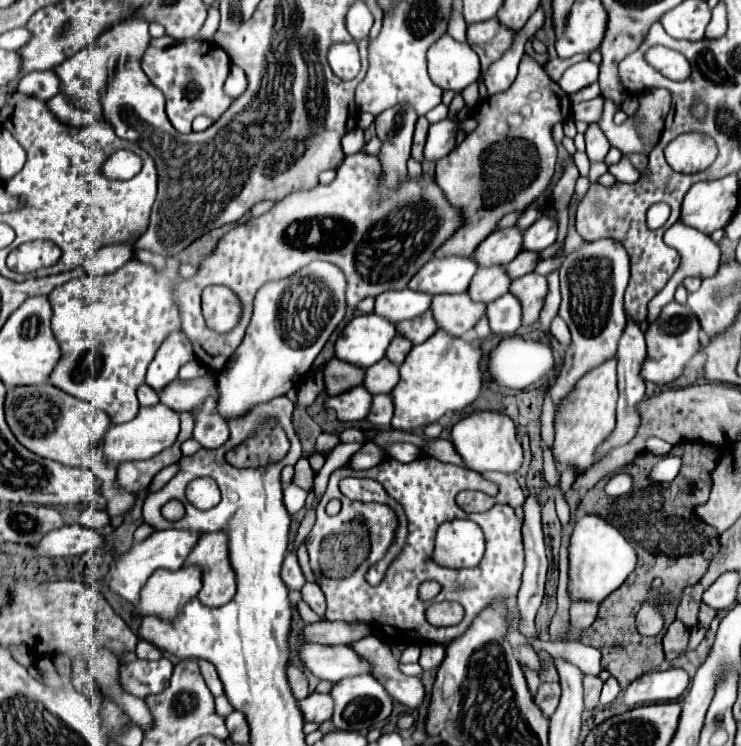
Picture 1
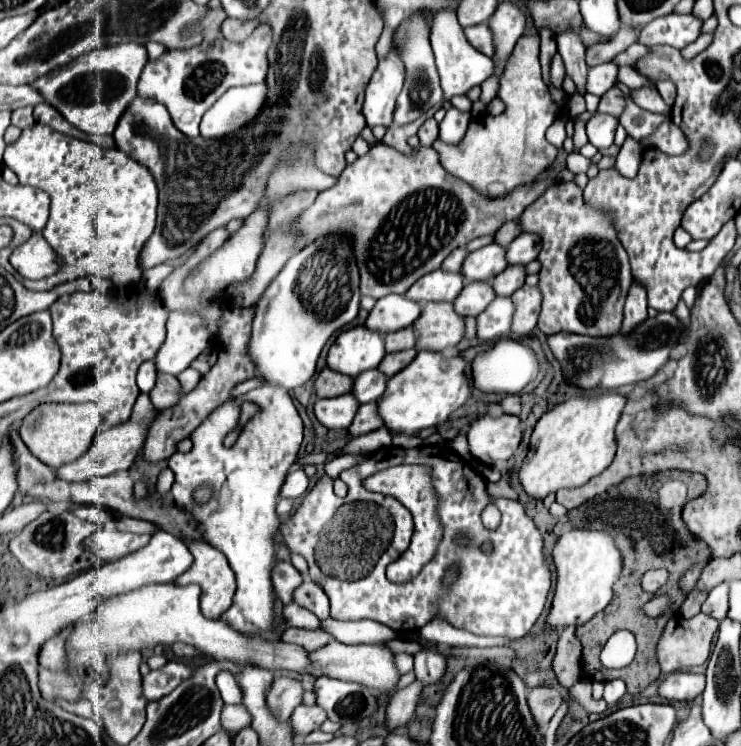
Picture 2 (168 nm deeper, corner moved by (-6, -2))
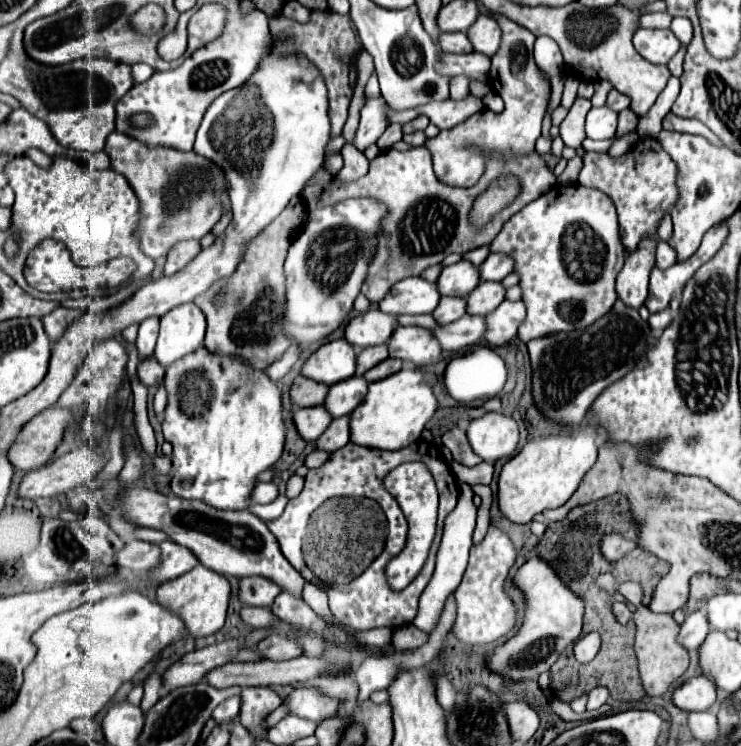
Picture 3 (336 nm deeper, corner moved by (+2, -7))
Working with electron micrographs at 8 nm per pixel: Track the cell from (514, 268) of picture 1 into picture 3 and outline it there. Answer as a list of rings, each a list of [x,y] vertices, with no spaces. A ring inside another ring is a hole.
[[[483,281],[467,295],[467,313],[469,315],[489,315],[505,299],[505,287],[497,281]]]

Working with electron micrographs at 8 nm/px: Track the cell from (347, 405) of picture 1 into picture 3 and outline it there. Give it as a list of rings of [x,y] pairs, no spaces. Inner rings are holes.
[[[323,405],[297,409],[293,413],[293,423],[295,423],[299,437],[303,437],[305,441],[311,443],[327,429],[327,425],[331,423],[331,415],[325,411]]]

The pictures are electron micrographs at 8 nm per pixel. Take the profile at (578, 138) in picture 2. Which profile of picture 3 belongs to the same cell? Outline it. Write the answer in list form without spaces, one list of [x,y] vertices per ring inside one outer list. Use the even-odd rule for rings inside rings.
[[[575,99],[571,111],[561,123],[561,137],[567,147],[581,147],[581,141],[585,139],[585,115],[591,109],[591,101],[587,99]]]

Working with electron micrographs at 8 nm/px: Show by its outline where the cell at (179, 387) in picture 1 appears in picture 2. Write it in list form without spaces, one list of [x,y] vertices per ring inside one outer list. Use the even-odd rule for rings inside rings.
[[[157,374],[157,384],[149,396],[157,410],[167,410],[169,406],[175,406],[183,398],[183,390],[175,376]]]

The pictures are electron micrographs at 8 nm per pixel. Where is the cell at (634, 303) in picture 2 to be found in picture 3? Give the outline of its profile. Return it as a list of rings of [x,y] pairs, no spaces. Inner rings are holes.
[[[657,237],[643,239],[643,243],[639,243],[639,251],[631,251],[627,255],[623,269],[617,275],[617,295],[629,307],[639,309],[647,299],[649,275],[651,267],[655,267],[655,249]]]

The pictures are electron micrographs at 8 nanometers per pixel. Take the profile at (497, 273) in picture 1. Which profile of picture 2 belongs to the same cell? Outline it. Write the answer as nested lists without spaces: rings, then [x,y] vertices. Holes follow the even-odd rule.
[[[467,282],[453,304],[461,316],[479,316],[495,298],[497,294],[491,282]]]

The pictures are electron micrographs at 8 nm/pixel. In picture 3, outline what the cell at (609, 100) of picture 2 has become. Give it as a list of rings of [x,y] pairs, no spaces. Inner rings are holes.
[[[611,89],[609,91],[609,97],[607,97],[607,107],[611,107],[613,111],[623,111],[625,107],[629,107],[629,103],[631,103],[631,99],[627,97],[627,95],[623,95],[623,93],[619,93],[617,89]]]

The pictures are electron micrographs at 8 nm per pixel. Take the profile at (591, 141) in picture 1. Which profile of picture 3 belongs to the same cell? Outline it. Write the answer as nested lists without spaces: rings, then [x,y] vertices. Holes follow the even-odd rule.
[[[606,102],[605,105],[601,107],[591,106],[589,115],[587,115],[587,123],[585,123],[587,137],[591,137],[591,139],[613,139],[613,137],[615,137],[615,129],[617,129],[617,113],[611,111],[611,109],[606,106]]]

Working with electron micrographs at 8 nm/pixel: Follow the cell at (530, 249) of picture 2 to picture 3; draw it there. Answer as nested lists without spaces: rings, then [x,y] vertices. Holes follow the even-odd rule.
[[[491,253],[479,267],[481,281],[501,281],[505,275],[513,271],[513,261],[507,255]]]

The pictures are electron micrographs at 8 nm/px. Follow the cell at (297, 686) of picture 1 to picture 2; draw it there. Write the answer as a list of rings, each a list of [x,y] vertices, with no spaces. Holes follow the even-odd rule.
[[[289,676],[275,678],[267,694],[267,704],[271,712],[275,712],[281,720],[287,720],[301,702],[303,702],[303,686],[297,678]]]

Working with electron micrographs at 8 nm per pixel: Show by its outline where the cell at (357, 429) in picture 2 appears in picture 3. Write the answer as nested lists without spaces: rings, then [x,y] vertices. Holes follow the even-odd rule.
[[[339,417],[331,421],[331,427],[315,441],[315,447],[319,451],[333,453],[349,443],[349,417]]]

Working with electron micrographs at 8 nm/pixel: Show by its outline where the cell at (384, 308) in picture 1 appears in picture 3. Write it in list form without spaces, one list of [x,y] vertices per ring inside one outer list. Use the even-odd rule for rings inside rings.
[[[369,309],[367,313],[355,315],[347,327],[345,327],[345,341],[351,343],[355,349],[387,343],[393,329],[395,329],[397,317],[383,313],[379,309]]]

